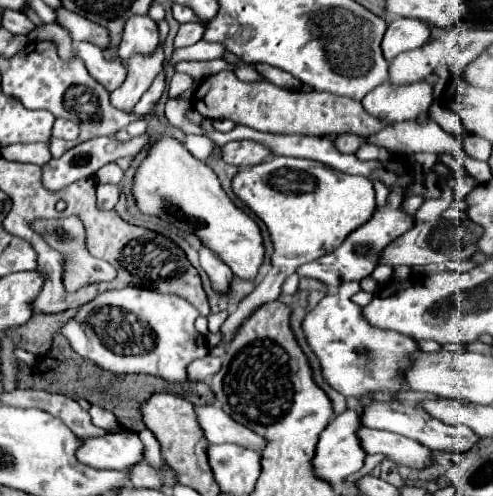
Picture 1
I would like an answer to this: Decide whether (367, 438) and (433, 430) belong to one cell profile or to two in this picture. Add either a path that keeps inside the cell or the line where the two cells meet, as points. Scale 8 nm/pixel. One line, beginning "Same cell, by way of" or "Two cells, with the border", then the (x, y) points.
Two cells, with the border (362, 426), (398, 433), (403, 435), (403, 437), (408, 437), (413, 439), (413, 441), (417, 441), (417, 443), (421, 443), (421, 445), (431, 450)

